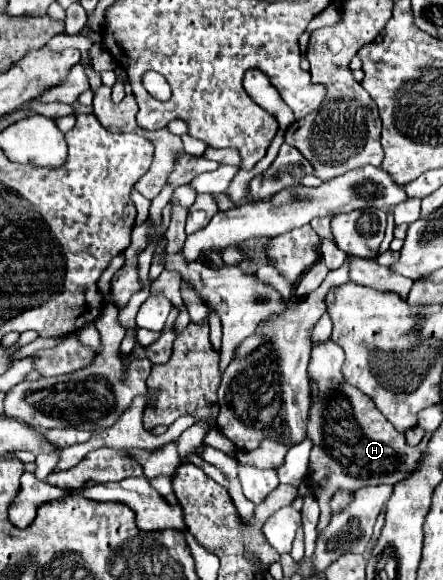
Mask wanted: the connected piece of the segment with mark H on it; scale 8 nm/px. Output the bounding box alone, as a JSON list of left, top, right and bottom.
[308,340,422,532]

